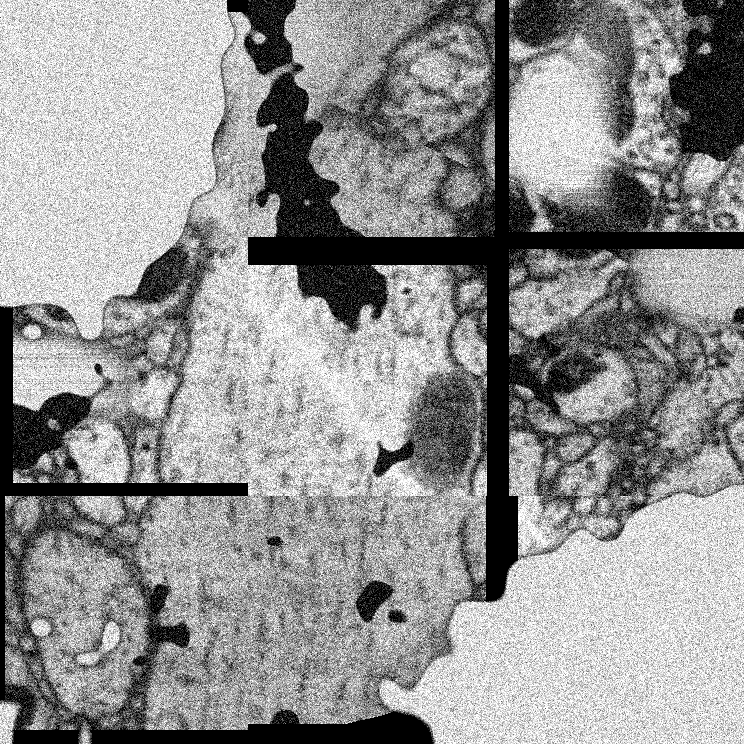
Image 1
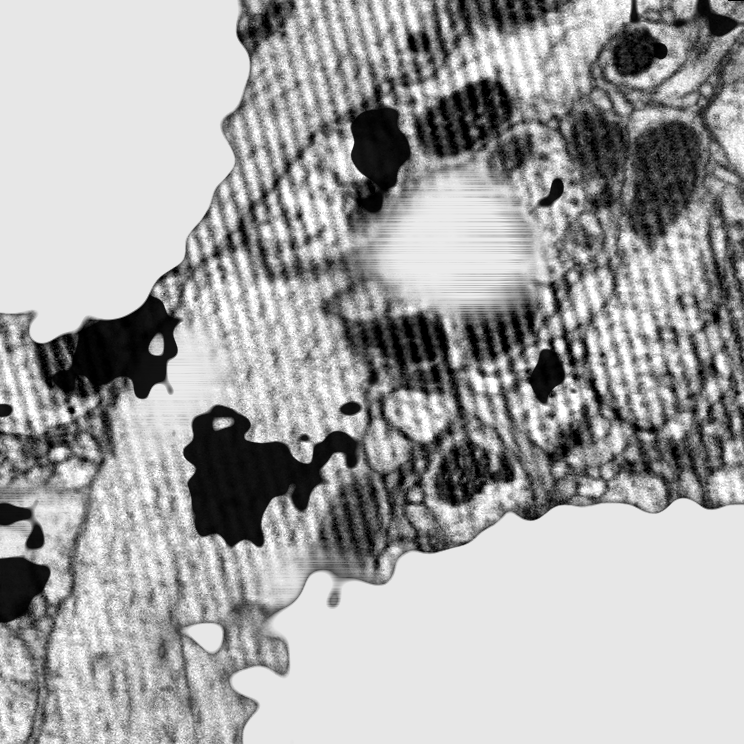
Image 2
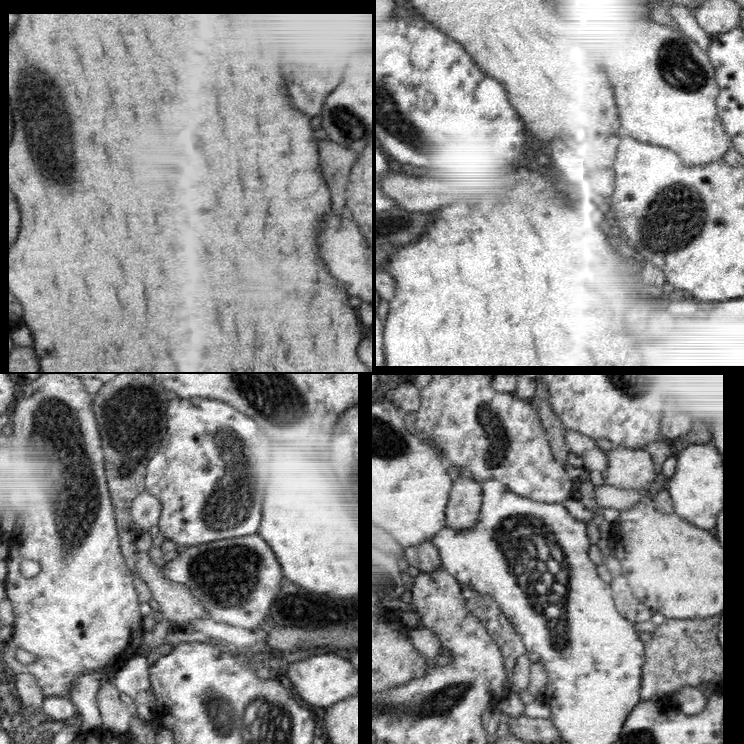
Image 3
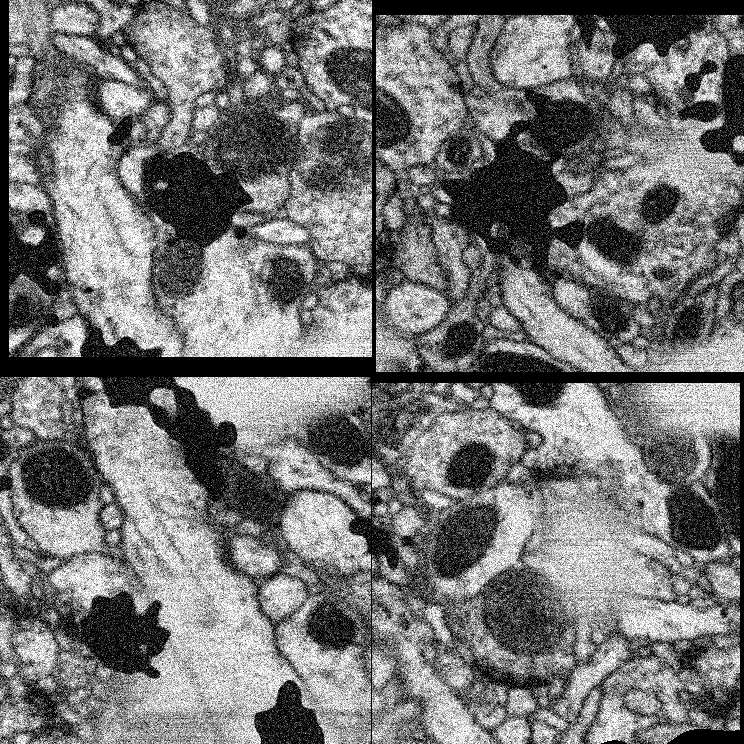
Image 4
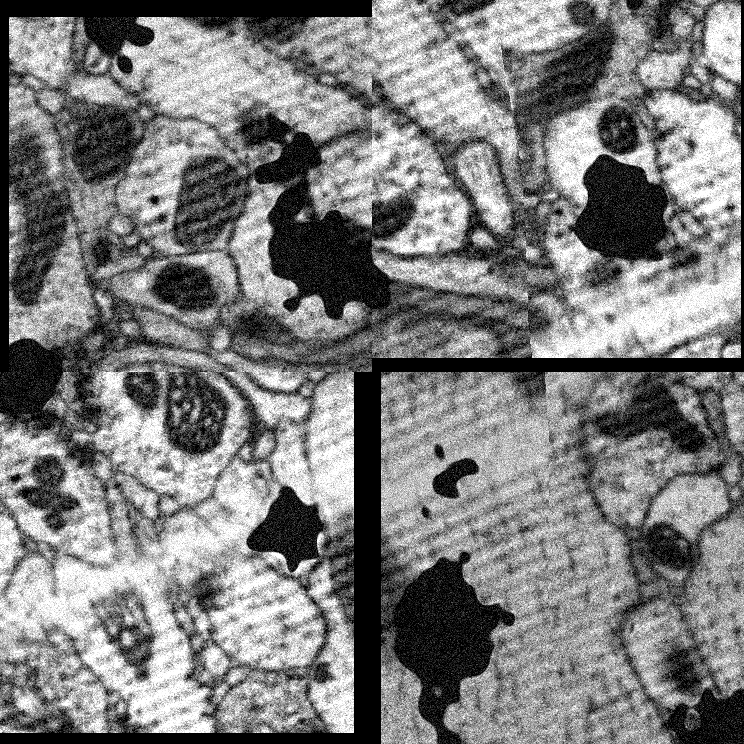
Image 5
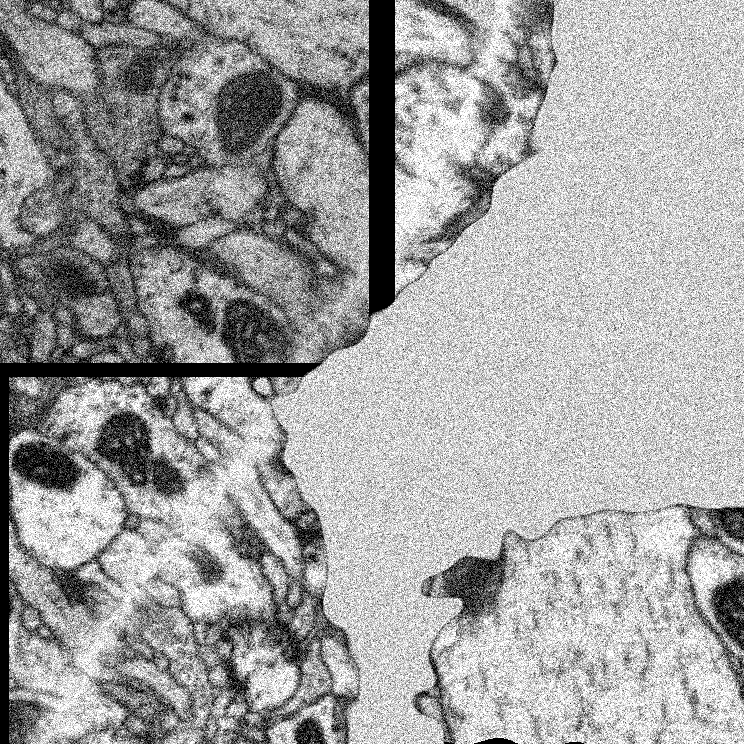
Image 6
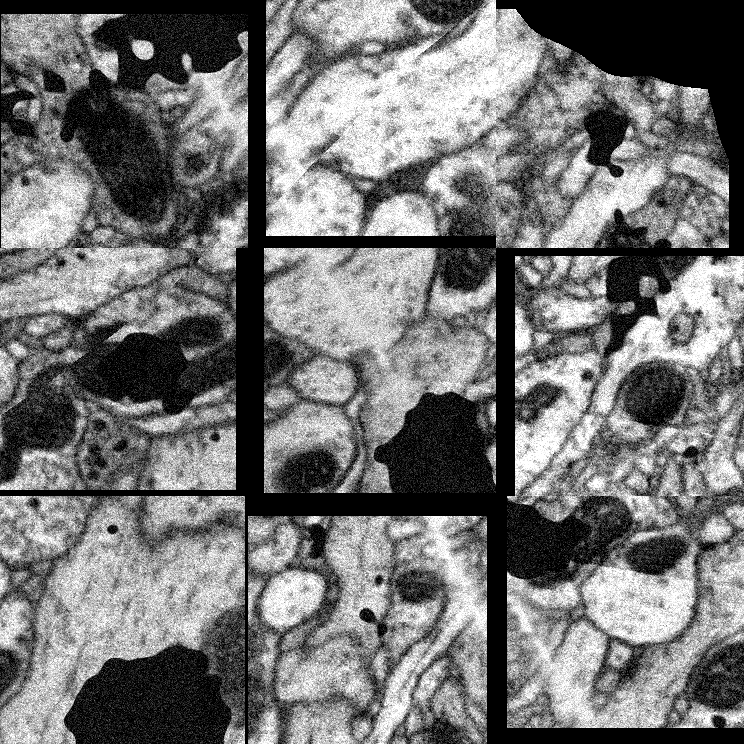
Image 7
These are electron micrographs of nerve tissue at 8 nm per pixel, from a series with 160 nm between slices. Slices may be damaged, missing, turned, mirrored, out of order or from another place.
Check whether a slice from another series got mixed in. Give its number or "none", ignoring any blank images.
4

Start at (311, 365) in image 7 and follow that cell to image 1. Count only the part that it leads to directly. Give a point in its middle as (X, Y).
(535, 309)

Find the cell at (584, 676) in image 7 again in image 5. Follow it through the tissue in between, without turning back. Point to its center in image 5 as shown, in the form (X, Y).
(35, 583)

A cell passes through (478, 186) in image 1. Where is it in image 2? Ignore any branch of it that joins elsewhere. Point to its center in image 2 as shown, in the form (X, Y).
(369, 300)

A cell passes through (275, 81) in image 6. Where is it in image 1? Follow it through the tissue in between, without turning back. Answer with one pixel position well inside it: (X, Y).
(628, 67)

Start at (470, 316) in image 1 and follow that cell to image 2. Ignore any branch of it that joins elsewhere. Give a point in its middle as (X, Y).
(388, 452)

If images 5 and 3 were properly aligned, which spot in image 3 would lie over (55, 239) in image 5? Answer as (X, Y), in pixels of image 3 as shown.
(89, 528)

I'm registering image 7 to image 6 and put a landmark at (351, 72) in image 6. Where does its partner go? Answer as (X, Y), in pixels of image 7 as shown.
(375, 158)

